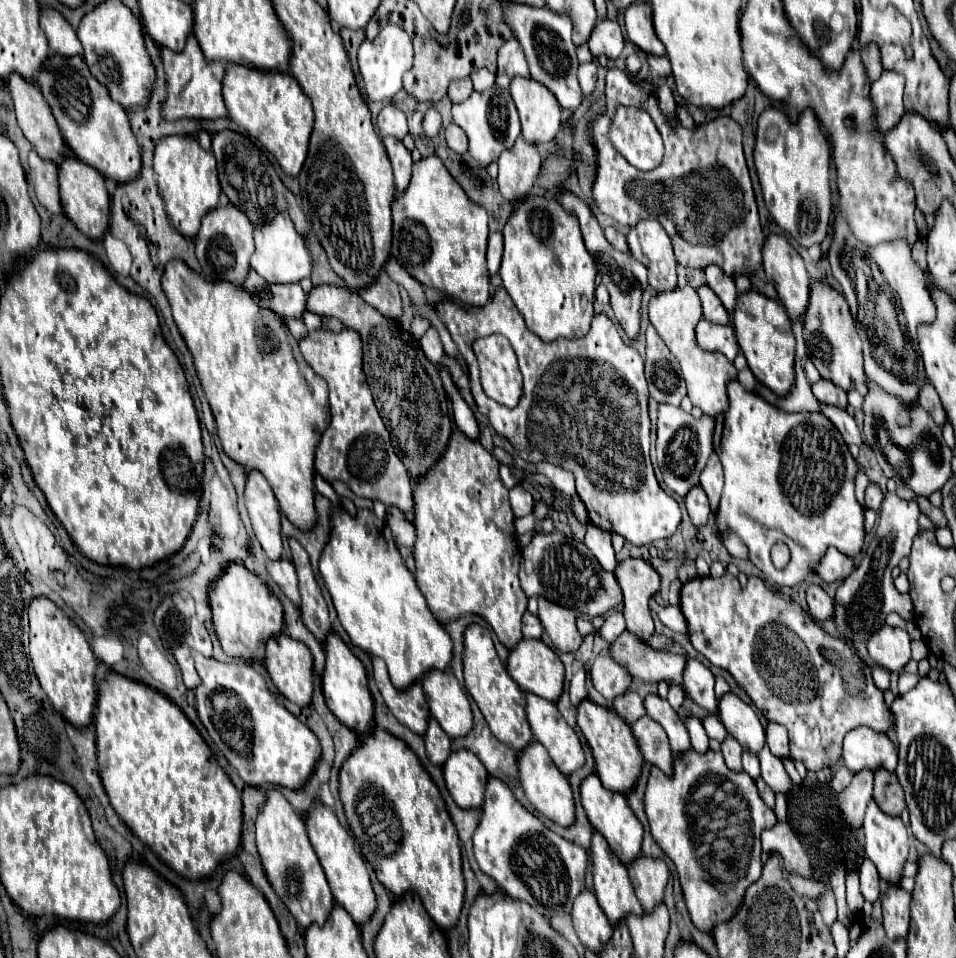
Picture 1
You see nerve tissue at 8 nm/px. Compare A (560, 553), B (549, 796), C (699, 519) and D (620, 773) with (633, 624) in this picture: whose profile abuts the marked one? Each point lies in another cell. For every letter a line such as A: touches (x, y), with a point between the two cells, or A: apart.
A: touches (616, 581)
B: apart
C: apart
D: apart

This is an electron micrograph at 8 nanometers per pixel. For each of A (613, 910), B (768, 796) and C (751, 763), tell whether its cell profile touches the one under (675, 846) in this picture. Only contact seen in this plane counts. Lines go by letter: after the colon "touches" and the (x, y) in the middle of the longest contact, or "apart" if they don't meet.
A: apart
B: touches (760, 797)
C: touches (748, 775)

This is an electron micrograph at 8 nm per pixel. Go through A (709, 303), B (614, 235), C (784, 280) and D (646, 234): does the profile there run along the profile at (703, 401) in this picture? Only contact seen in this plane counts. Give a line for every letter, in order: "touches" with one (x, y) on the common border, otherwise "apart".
A: touches (700, 302)
B: apart
C: apart
D: touches (667, 290)

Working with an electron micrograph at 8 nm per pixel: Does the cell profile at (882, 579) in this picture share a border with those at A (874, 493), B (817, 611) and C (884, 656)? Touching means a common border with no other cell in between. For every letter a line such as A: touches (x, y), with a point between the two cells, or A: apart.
A: touches (881, 502)
B: touches (834, 608)
C: touches (875, 632)

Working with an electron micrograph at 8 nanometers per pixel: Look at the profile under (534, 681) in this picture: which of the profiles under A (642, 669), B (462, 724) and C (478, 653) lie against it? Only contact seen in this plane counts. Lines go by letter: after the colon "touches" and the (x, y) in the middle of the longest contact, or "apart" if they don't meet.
A: apart
B: apart
C: touches (514, 679)

